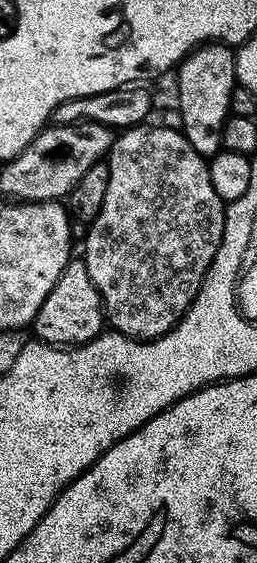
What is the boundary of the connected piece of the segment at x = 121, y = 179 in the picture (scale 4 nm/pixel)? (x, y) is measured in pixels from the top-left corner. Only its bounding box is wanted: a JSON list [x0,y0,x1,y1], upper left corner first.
[83,125,226,340]

